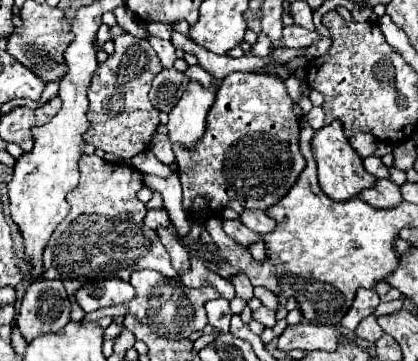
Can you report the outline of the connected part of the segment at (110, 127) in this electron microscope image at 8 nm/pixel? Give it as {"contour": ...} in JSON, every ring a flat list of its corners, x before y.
{"contour":[[124,33,114,39,114,47,116,51,104,63,100,63,88,87,90,129,84,139,96,149,114,153,120,159,132,159,148,149,150,139,160,123,160,111,152,107,148,91,152,79,162,71,162,63,148,39,138,39,130,33]]}

